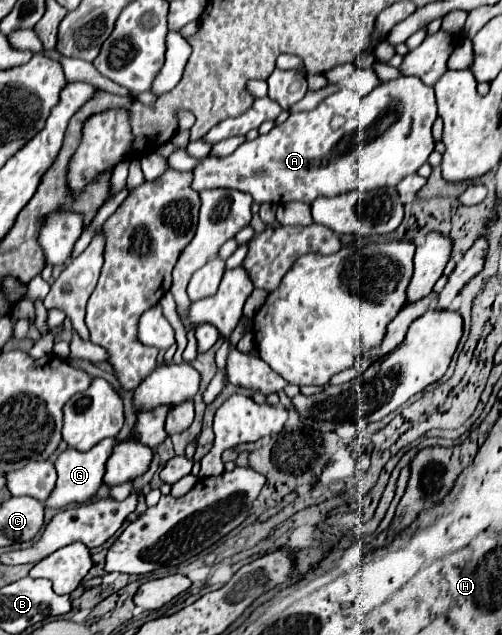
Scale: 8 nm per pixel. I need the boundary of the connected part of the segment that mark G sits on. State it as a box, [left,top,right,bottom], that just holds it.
[45,438,121,508]

